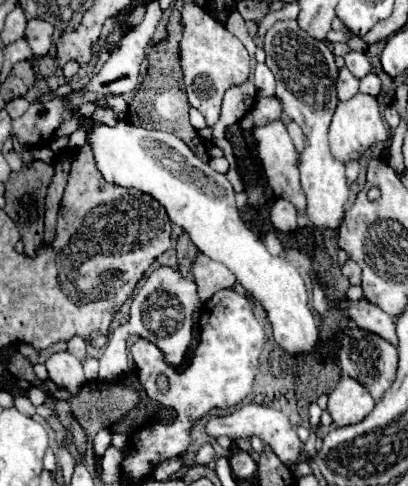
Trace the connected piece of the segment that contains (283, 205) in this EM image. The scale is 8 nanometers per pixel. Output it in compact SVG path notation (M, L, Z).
M278 199L270 211L270 221L278 231L290 233L296 231L296 209L290 201Z

